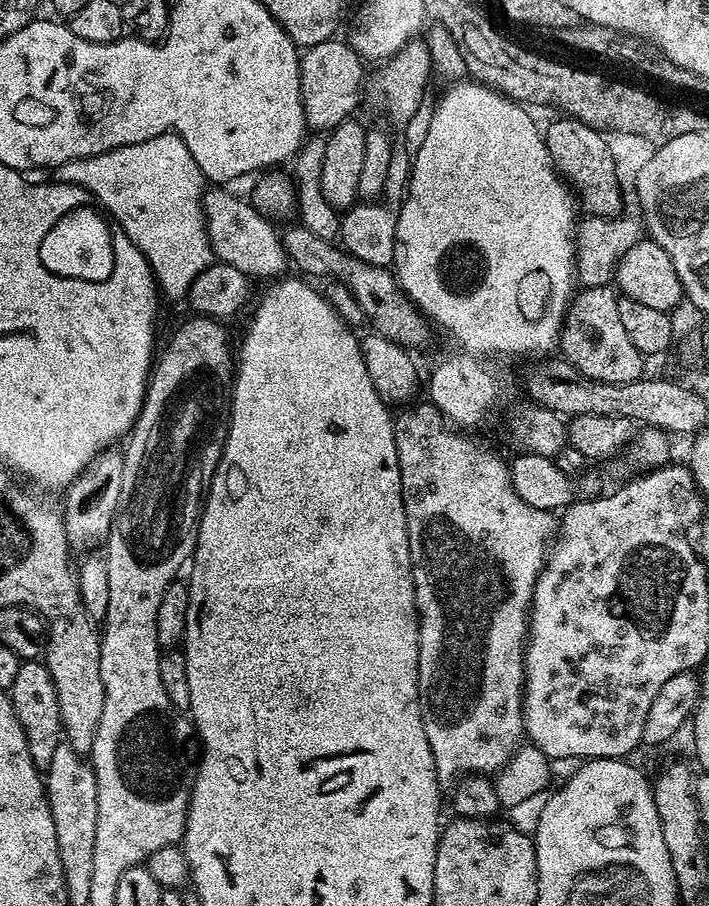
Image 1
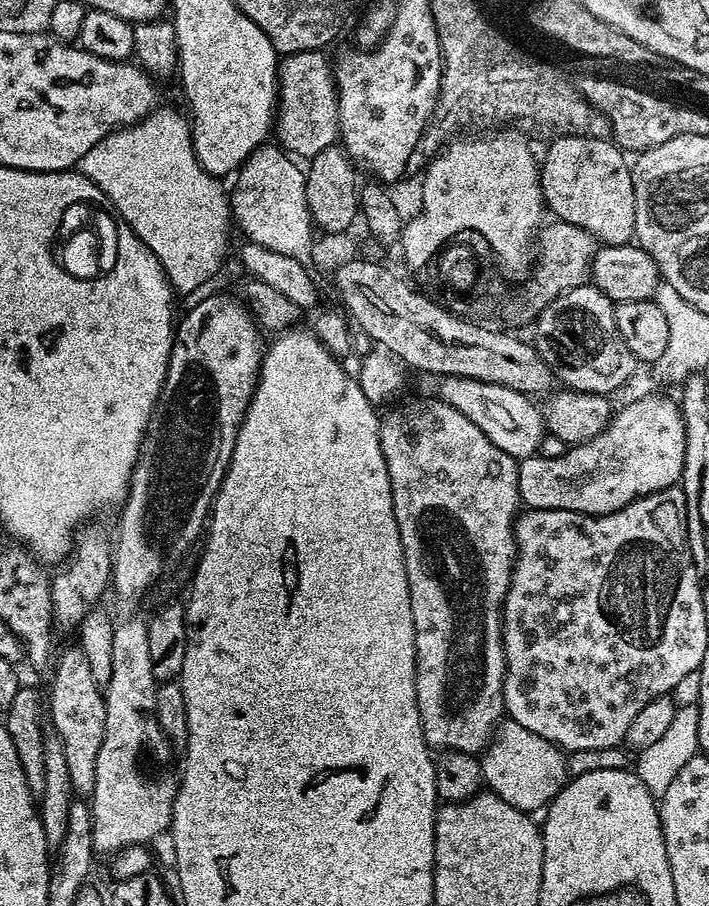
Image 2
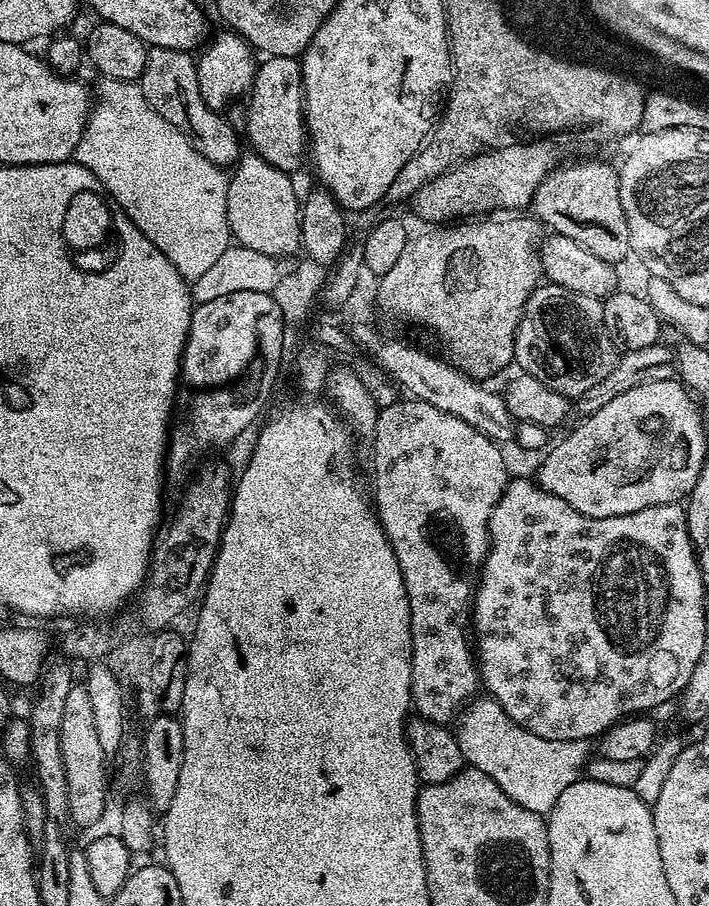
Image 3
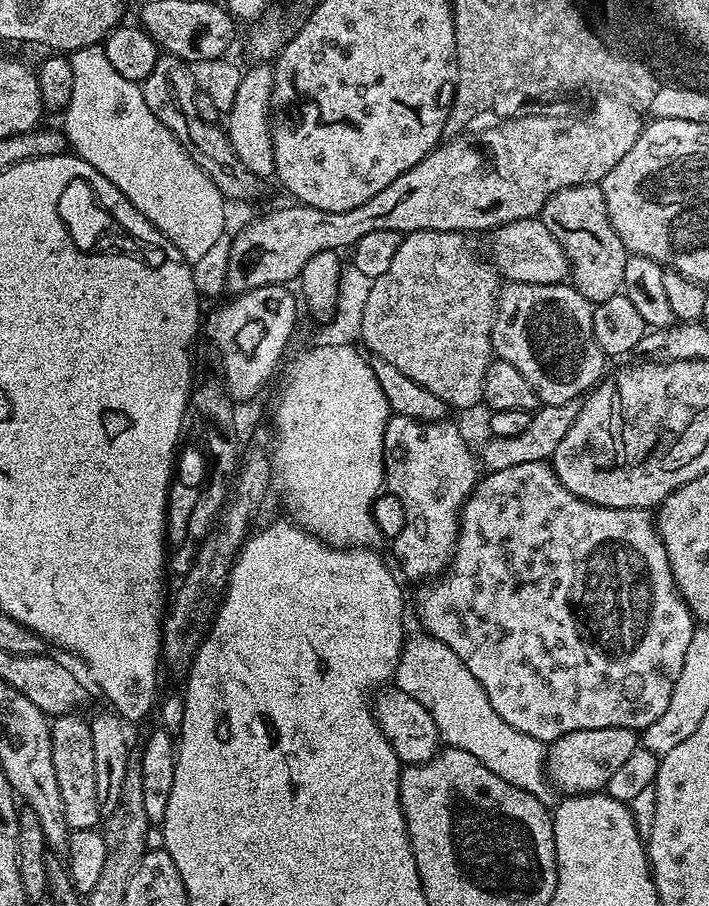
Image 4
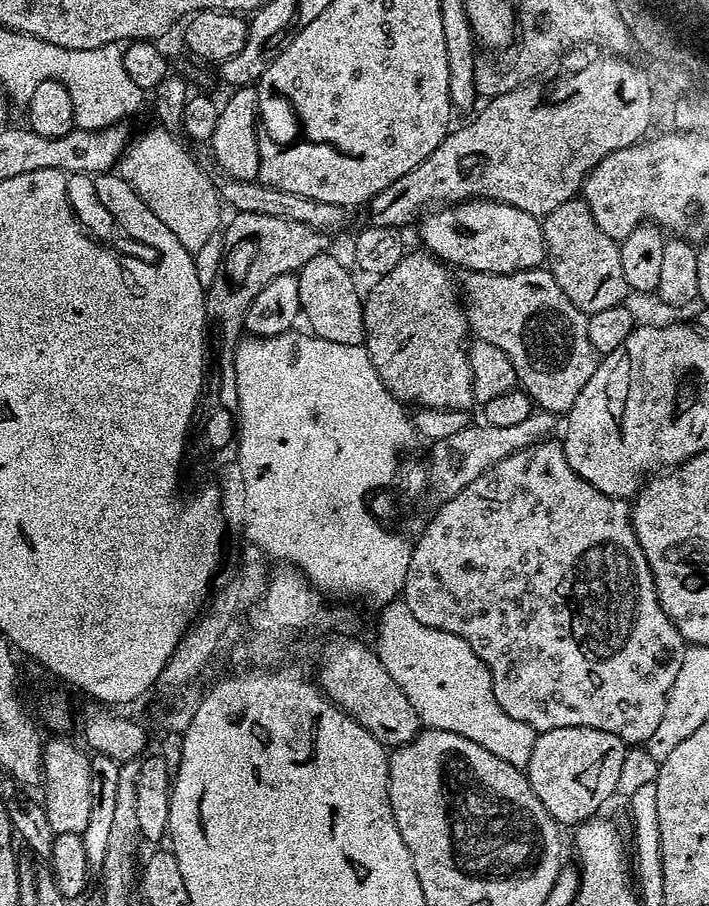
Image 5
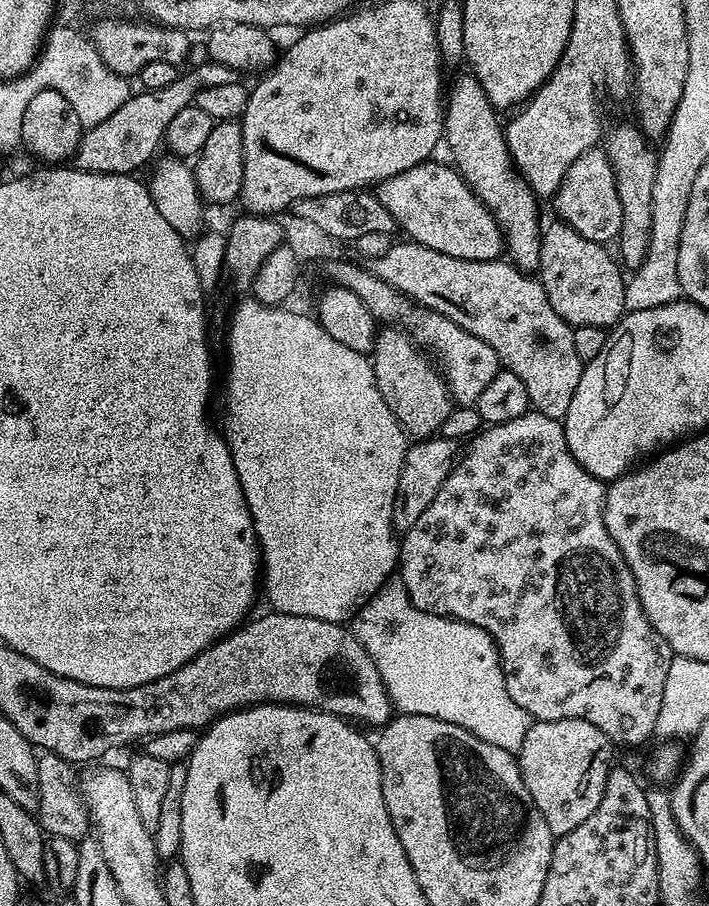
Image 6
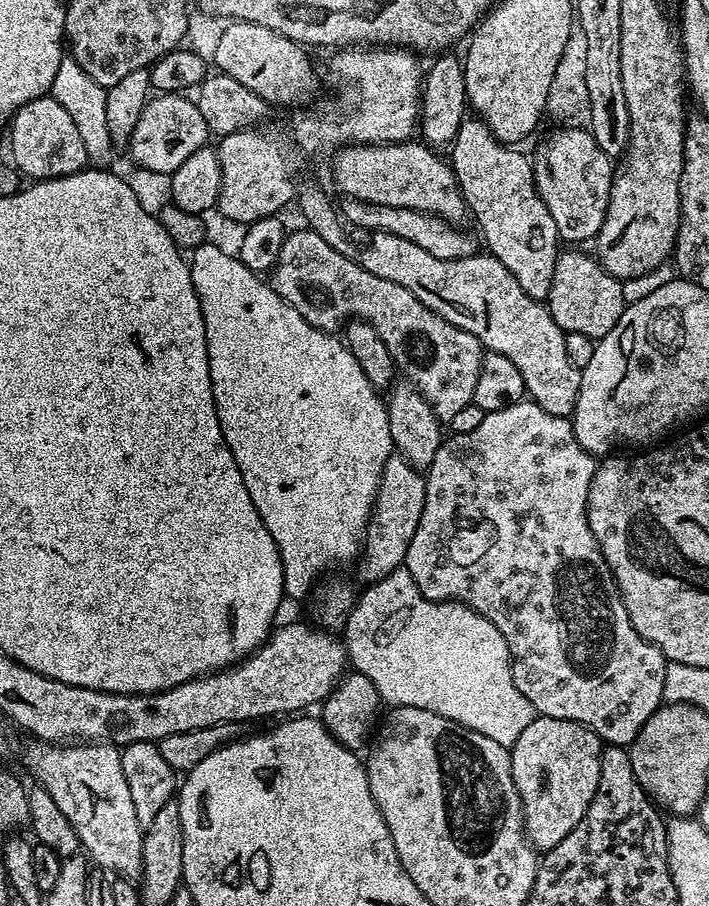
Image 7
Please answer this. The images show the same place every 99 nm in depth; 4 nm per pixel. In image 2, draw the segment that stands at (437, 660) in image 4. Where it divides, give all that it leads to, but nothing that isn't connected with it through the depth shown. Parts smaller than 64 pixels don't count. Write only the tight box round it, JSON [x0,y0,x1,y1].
[480,718,569,814]

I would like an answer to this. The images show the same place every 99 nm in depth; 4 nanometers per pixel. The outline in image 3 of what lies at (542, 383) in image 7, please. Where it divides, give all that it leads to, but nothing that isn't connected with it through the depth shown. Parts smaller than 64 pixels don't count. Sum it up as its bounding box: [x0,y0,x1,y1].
[512,283,610,398]

